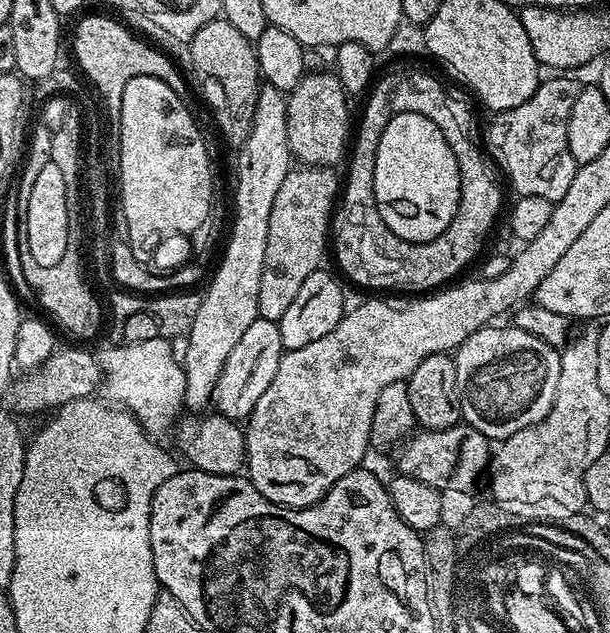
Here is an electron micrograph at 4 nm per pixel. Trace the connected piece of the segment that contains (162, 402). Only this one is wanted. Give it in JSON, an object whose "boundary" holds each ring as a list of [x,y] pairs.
{"boundary":[[[159,336],[155,340],[143,340],[143,344],[120,344],[100,359],[103,371],[103,390],[110,394],[118,407],[137,418],[146,432],[154,436],[167,435],[174,429],[179,413],[185,406],[185,367],[173,355],[173,346]]]}

